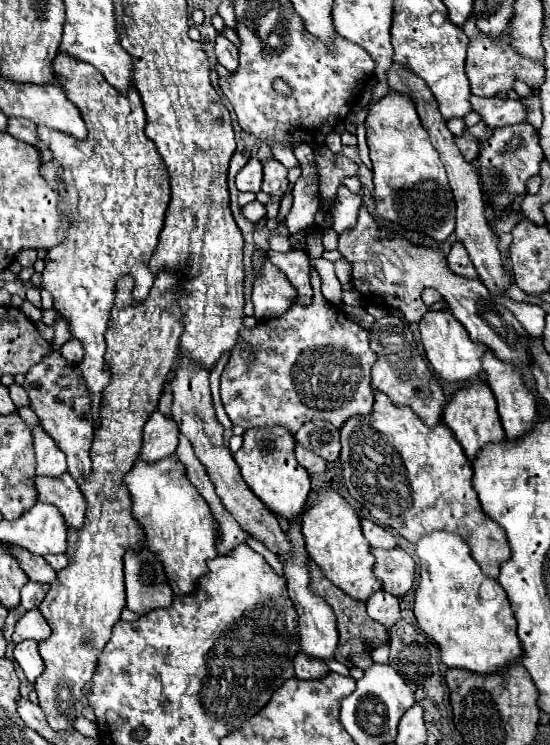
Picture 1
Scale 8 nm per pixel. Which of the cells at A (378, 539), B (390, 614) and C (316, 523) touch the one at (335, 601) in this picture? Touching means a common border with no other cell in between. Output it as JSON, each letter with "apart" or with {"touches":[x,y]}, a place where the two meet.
{"A":"apart","B":{"touches":[379,623]},"C":{"touches":[335,585]}}

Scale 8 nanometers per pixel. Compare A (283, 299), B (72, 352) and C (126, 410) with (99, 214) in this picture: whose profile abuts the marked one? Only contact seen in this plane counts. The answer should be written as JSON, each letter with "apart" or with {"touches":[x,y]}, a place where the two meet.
{"A":"apart","B":{"touches":[83,348]},"C":{"touches":[106,329]}}

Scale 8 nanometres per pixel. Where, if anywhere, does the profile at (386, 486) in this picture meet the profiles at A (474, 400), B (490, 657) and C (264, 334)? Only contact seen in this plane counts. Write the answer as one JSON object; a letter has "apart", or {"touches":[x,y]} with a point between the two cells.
{"A":{"touches":[456,440]},"B":{"touches":[466,544]},"C":{"touches":[362,416]}}

